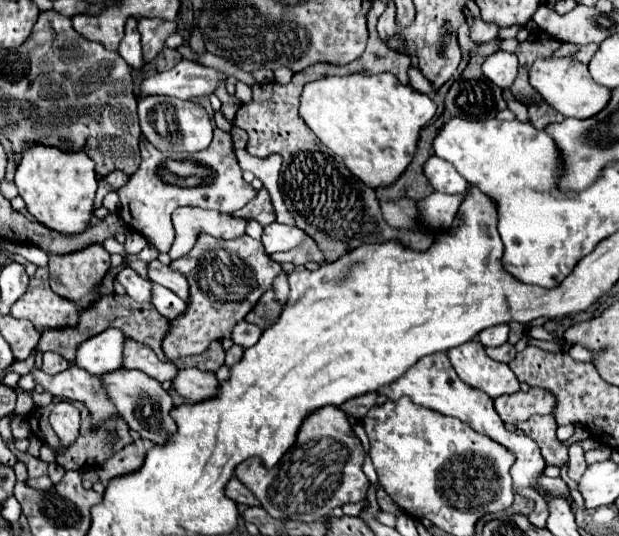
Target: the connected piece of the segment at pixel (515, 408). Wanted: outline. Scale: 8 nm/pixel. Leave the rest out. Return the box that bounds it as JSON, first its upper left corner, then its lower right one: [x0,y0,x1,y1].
[494,387,556,425]

